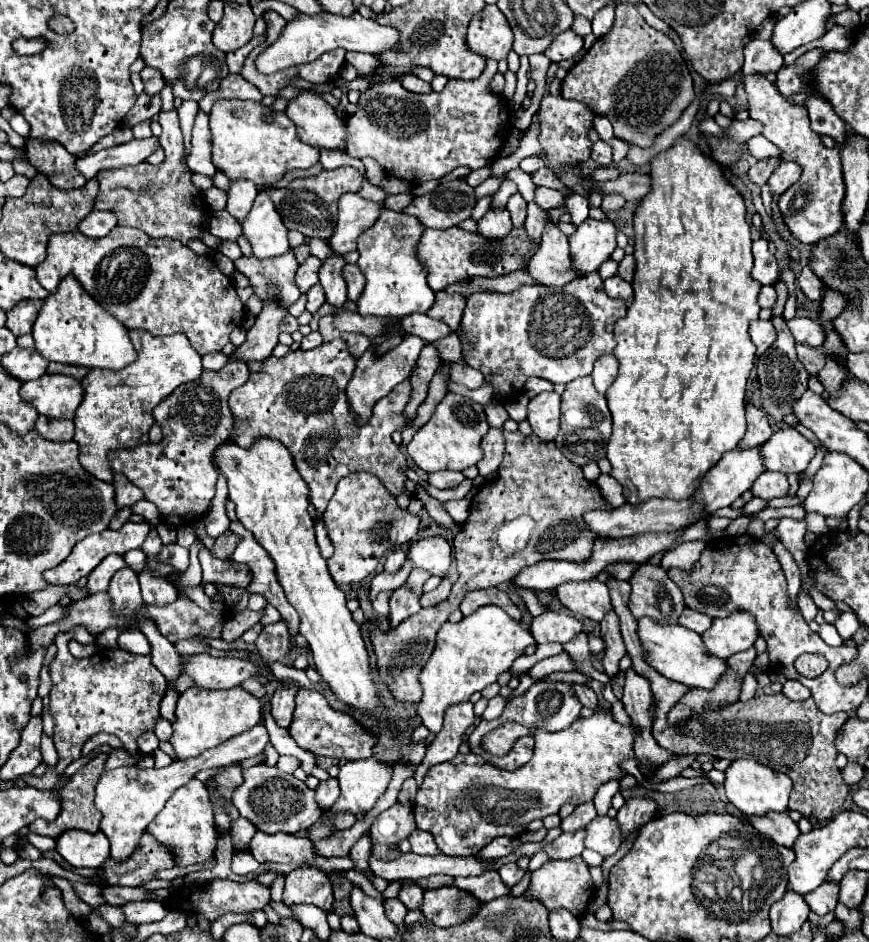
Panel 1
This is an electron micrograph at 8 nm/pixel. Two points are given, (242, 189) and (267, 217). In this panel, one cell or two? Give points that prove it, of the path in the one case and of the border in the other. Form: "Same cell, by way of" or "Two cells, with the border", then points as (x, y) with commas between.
Two cells, with the border (241, 223), (244, 223), (244, 220), (248, 217), (249, 211), (252, 209), (254, 200), (256, 199), (256, 196), (259, 194), (259, 192)

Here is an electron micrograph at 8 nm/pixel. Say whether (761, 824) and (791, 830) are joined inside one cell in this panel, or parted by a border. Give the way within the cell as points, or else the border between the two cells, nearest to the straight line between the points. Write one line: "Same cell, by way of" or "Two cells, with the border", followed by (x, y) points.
Same cell, by way of (776, 833)

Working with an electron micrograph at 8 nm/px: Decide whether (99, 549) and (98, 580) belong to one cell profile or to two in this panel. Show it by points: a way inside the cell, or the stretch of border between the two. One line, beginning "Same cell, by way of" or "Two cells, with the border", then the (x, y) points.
Two cells, with the border (88, 577), (90, 572), (110, 554), (122, 555)

